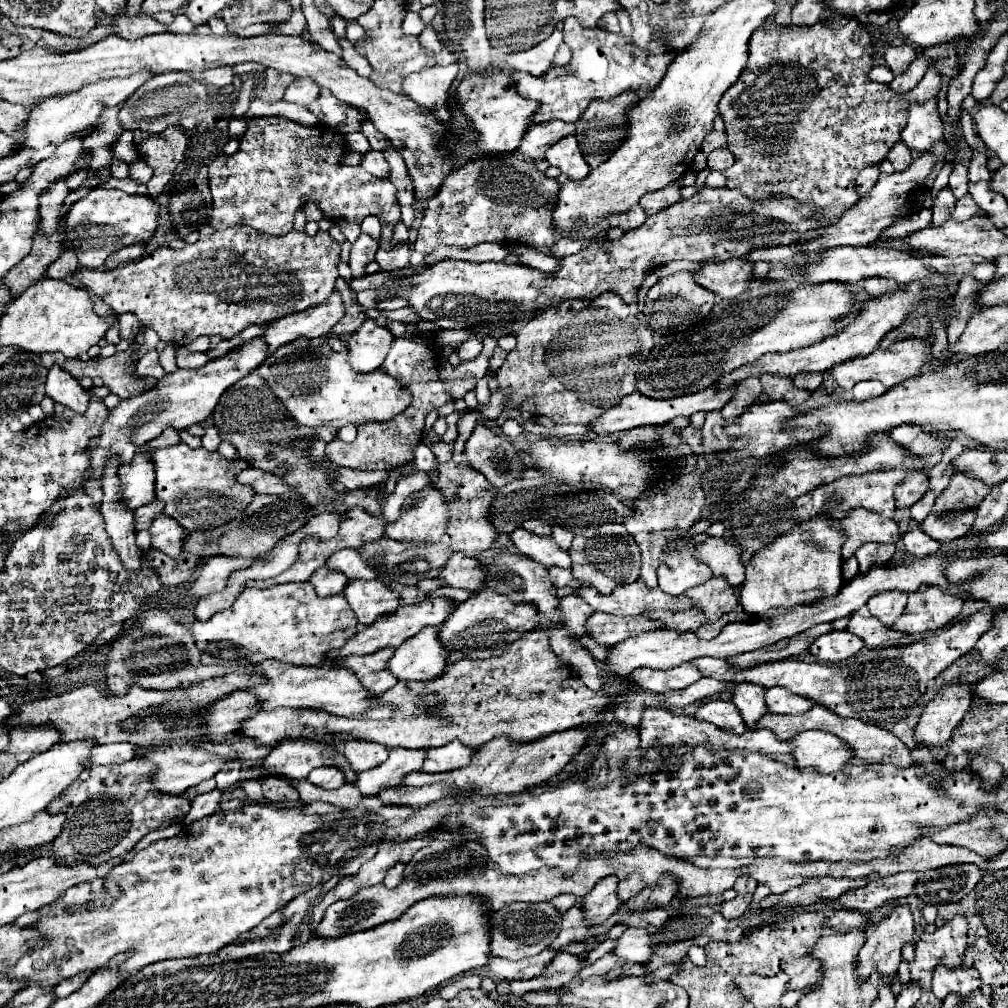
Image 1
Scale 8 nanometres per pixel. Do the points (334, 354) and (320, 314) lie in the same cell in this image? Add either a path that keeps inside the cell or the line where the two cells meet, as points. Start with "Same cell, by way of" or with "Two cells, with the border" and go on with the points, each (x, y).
Two cells, with the border (270, 354), (274, 353), (278, 348), (282, 348), (283, 345), (291, 344), (291, 341), (294, 341), (297, 337), (319, 338), (324, 334), (331, 333)

